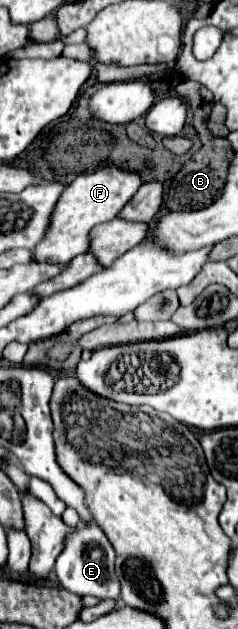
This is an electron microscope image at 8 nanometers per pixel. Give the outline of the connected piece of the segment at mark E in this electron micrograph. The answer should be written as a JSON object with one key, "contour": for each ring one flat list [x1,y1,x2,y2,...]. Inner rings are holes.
{"contour":[[79,524,79,528,67,538,65,548,57,558,55,574,59,584,73,594,79,596,89,594,99,600,109,600,109,598,117,602,121,600,121,584,117,582,117,574,115,574,115,550,107,542,107,536,97,524,91,526]]}

